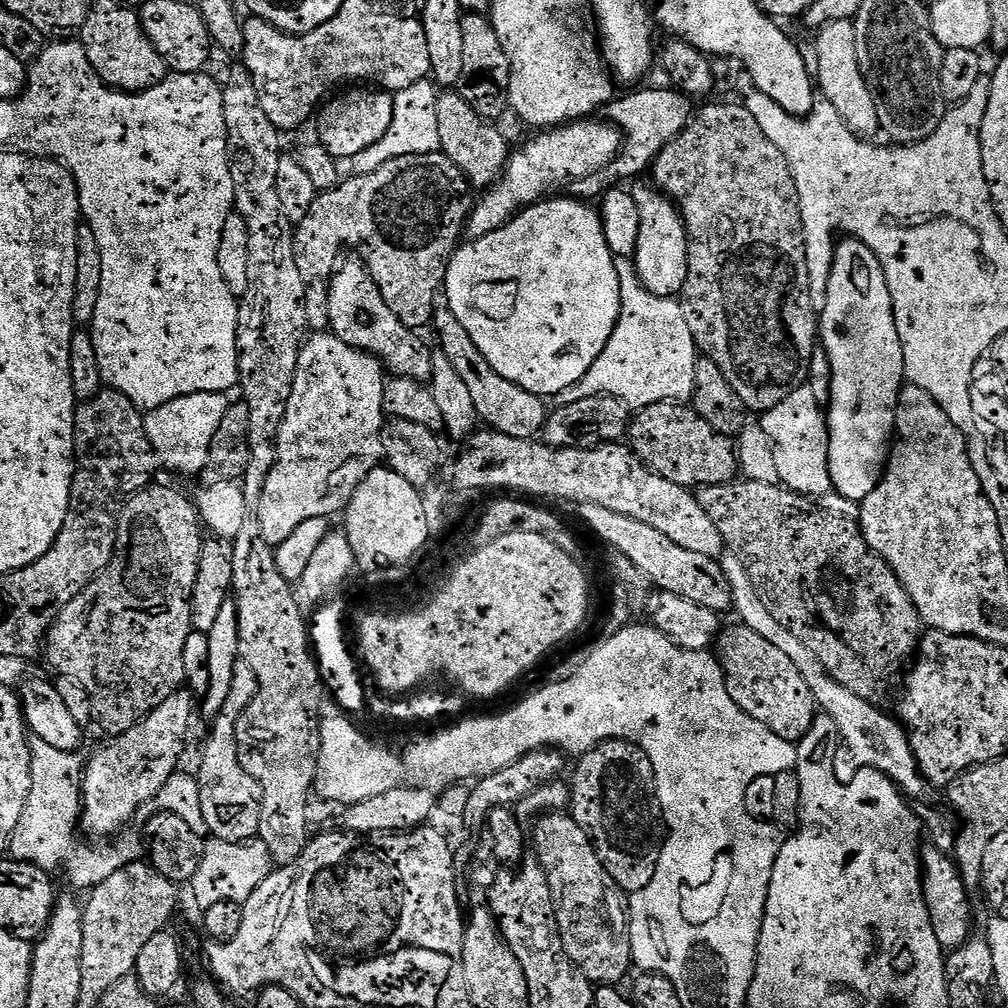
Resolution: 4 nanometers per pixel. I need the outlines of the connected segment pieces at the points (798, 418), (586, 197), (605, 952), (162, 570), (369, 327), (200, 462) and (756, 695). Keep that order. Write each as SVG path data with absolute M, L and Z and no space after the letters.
M811 387L798 388L782 398L778 406L759 417L758 425L772 443L779 483L809 498L821 498L830 492L828 418L822 405L812 399Z
M672 86L666 88L644 88L641 92L632 92L629 96L611 99L602 108L602 116L609 124L620 129L622 143L616 159L610 161L600 172L590 174L581 180L573 180L570 192L575 199L585 202L595 201L604 193L615 189L619 180L635 181L651 169L656 156L688 125L694 115L693 101L683 92Z
M545 811L543 815L535 821L536 829L530 832L530 844L536 847L534 856L539 860L542 870L545 871L546 878L549 880L550 894L553 896L553 906L556 908L556 925L560 931L562 938L562 946L566 950L566 954L573 962L576 963L576 968L582 975L592 981L596 986L616 986L621 982L620 979L627 974L628 971L633 971L634 965L632 962L632 947L630 946L630 926L628 925L628 902L629 897L618 886L618 882L614 882L614 878L610 878L610 874L606 870L606 866L602 866L602 862L598 858L596 848L592 845L592 840L586 834L586 830L582 830L582 826L578 826L578 822L567 811Z
M149 486L132 493L124 501L119 509L120 521L116 524L114 535L116 549L112 551L112 561L96 579L90 581L76 597L71 600L48 629L46 637L46 656L48 652L48 664L54 673L66 678L76 680L78 686L85 691L88 707L91 708L91 719L102 731L108 732L109 737L120 736L123 732L129 732L135 724L139 724L145 716L149 716L166 698L175 693L184 684L184 667L182 666L182 650L186 647L186 638L193 632L192 627L192 591L194 582L198 578L200 569L200 546L202 543L202 521L196 510L196 505L191 499L188 500L176 488L156 488Z
M353 258L339 265L333 271L329 283L329 318L327 327L332 335L342 338L346 346L354 346L363 352L376 357L393 377L417 382L428 382L432 378L431 347L427 348L419 340L413 329L406 327L398 318L394 318L394 310L386 306L386 301L374 286L374 278L370 278L368 269L359 259Z
M222 392L206 394L186 394L182 398L174 398L153 412L144 416L146 438L152 449L156 451L156 459L161 465L173 468L176 472L185 472L192 476L203 473L206 458L210 450L210 442L214 442L214 434L218 430L222 418L230 407L229 397Z
M741 624L727 625L720 630L714 652L724 671L727 693L734 704L780 738L799 743L815 720L816 707L813 694L802 674L795 669L794 662L766 638Z

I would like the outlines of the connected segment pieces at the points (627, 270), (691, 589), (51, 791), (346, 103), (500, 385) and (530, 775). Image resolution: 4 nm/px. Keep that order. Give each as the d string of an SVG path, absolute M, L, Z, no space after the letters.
M617 256L616 269L620 279L620 317L614 334L594 366L577 384L559 392L555 403L563 406L579 404L582 398L591 396L613 396L629 409L639 410L651 404L691 401L698 353L679 299L655 296L646 290L636 276L633 257Z
M580 504L578 510L597 538L605 540L611 551L621 552L630 562L634 562L661 593L677 595L678 598L688 599L719 614L727 613L731 609L730 582L726 582L719 559L677 546L670 542L670 538L666 538L666 534L654 530L654 526L646 526L646 522L638 522L638 518L614 514L614 510L606 510L606 506Z
M33 735L28 737L28 749L32 755L32 781L24 799L22 818L18 818L18 826L14 826L8 841L6 850L11 859L30 862L49 874L61 870L67 884L76 892L91 891L118 870L145 859L139 835L127 840L120 834L107 842L93 842L78 831L82 820L82 788L78 783L82 776L82 760L80 764L76 752L58 750Z
M356 86L351 90L344 90L333 95L323 105L318 116L318 121L320 120L318 140L331 154L333 160L351 162L354 154L362 154L362 150L374 146L374 142L378 142L378 138L382 138L382 134L386 134L393 118L393 93L377 90L372 86Z
M440 311L434 316L434 329L436 328L436 336L440 339L439 351L444 352L446 358L450 358L450 366L454 366L454 371L462 378L474 402L474 410L478 410L480 420L488 423L485 425L491 431L501 432L510 438L531 440L539 437L543 433L545 422L548 421L549 409L544 408L545 401L530 390L522 390L522 386L502 378L502 374L498 374L494 366L486 362L482 350L474 346L474 338L466 334L462 322L458 322L452 312Z
M536 748L534 751L520 756L518 761L492 775L481 777L470 792L463 808L460 822L462 826L458 830L458 836L451 843L452 861L455 872L455 892L462 904L468 902L470 889L467 874L471 871L476 854L476 846L484 842L484 831L487 818L491 809L496 807L511 807L517 805L525 797L531 795L537 789L553 781L557 781L566 766L567 759L559 749Z

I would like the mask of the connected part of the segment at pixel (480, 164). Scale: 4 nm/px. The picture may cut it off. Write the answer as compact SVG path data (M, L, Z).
M444 90L436 97L438 110L438 142L440 151L468 180L473 189L487 190L500 179L504 168L508 165L510 147L504 141L504 136L499 132L493 121L482 118L474 110L471 100L462 98L459 91Z

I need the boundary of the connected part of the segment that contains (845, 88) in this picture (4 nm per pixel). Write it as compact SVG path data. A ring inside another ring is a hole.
M835 20L829 24L823 24L815 33L816 36L816 64L814 60L814 80L818 85L818 92L823 99L830 102L830 106L834 106L834 110L838 110L838 114L842 114L842 122L846 122L846 126L851 132L856 133L861 138L872 138L880 132L880 123L878 122L878 106L874 106L874 94L870 94L870 90L866 86L866 78L862 78L862 66L858 66L858 38L856 37L856 26L852 20Z

